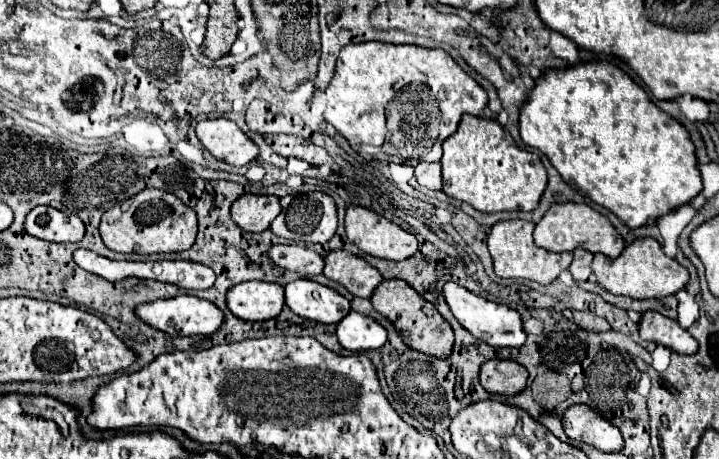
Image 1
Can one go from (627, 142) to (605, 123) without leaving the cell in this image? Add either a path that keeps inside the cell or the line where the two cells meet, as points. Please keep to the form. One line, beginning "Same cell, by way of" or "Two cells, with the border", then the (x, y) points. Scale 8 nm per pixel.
Same cell, by way of (625, 142)

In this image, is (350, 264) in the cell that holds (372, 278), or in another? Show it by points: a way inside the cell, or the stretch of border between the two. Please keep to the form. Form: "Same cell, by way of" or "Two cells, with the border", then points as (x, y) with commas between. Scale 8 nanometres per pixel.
Same cell, by way of (370, 281)

